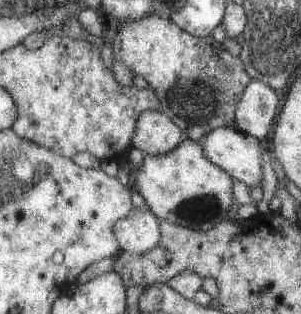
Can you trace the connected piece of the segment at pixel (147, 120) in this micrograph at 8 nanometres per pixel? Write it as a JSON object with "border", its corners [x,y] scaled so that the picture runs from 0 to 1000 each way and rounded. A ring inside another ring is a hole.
{"border":[[[492,350],[452,382],[435,471],[462,471],[488,494],[538,494],[588,468],[611,439],[601,411],[548,360]]]}

